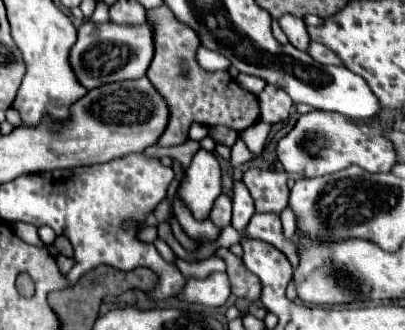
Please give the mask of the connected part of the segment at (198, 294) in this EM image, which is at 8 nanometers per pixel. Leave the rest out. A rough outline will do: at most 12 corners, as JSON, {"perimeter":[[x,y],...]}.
{"perimeter":[[227,273],[187,277],[177,299],[221,307],[231,291]]}

